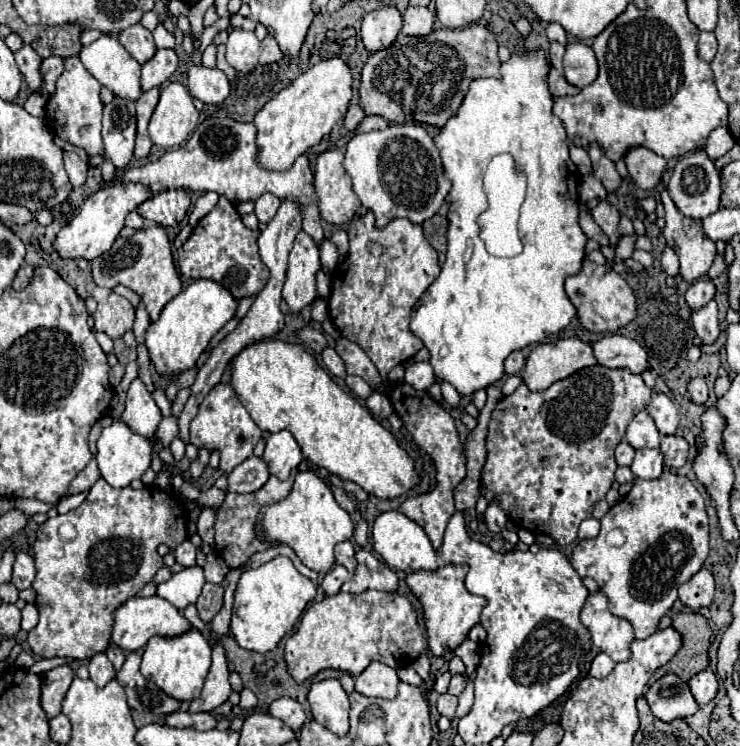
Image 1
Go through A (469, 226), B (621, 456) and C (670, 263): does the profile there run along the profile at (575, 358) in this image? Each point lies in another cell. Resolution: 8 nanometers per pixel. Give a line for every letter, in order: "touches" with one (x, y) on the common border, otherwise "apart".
A: touches (546, 339)
B: apart
C: apart

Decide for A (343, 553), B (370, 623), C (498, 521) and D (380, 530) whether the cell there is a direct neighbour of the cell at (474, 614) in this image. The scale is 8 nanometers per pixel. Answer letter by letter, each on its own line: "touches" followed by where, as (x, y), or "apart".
A: apart
B: touches (426, 641)
C: apart
D: touches (424, 569)

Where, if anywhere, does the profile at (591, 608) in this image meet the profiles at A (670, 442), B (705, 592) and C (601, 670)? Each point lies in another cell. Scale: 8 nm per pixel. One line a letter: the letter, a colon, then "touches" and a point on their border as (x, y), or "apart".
A: apart
B: apart
C: touches (608, 655)

